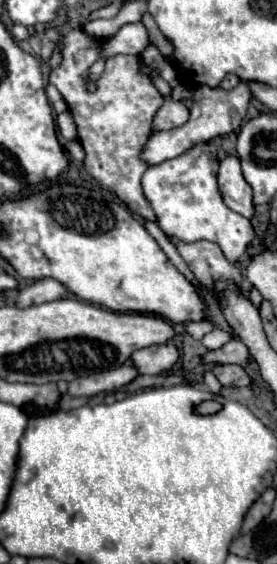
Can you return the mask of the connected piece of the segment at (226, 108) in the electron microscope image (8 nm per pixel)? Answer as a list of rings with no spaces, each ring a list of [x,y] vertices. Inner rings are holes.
[[[240,82],[236,88],[232,90],[222,90],[222,88],[208,88],[208,86],[198,86],[194,92],[194,104],[192,104],[192,114],[190,120],[176,128],[176,130],[166,130],[166,132],[154,132],[148,140],[148,144],[142,150],[142,158],[148,164],[160,164],[164,160],[176,158],[180,154],[184,154],[188,148],[194,148],[200,142],[210,142],[218,136],[224,136],[232,130],[238,130],[244,116],[246,116],[246,108],[250,102],[252,94],[248,88],[248,82]]]

